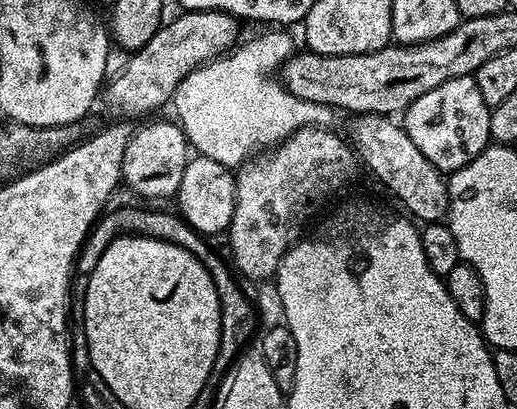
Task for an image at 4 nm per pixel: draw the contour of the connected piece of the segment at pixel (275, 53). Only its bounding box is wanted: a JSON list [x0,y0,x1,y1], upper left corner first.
[173,30,332,170]

